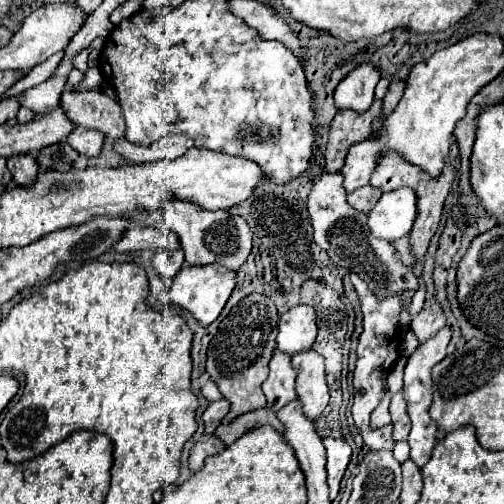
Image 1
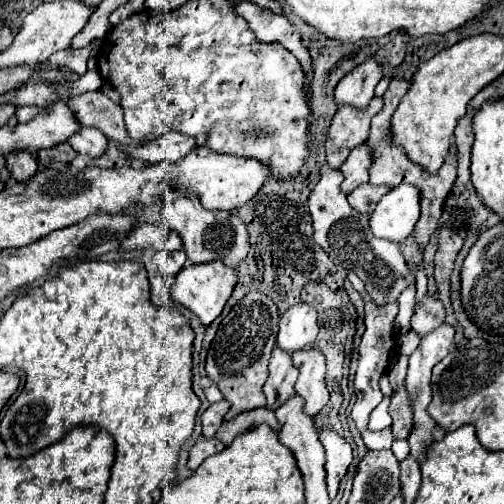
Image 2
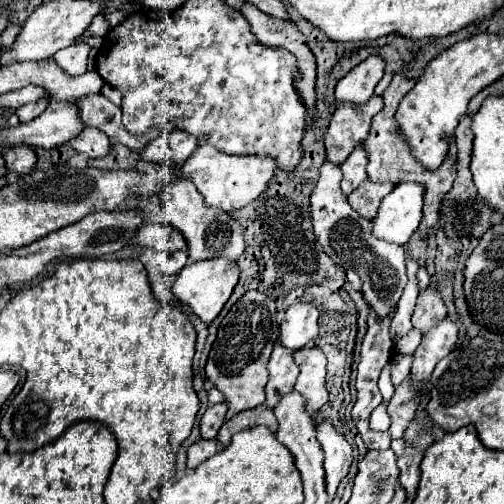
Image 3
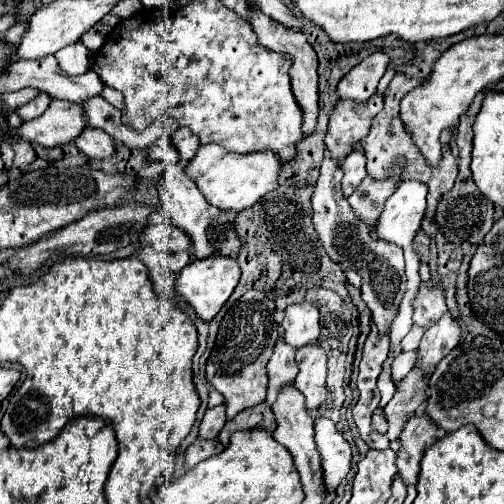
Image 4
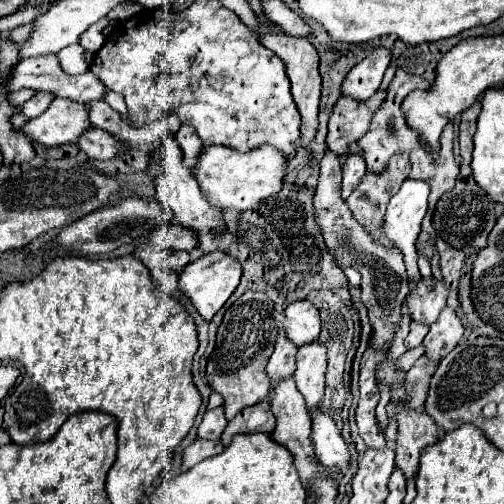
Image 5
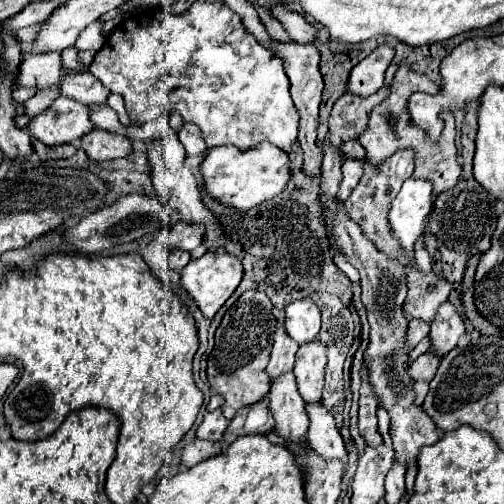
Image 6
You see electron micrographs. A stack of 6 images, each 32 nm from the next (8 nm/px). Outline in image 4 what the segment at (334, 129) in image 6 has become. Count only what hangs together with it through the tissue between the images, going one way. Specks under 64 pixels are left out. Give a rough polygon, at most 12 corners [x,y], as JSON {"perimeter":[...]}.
{"perimeter":[[382,96],[340,100],[328,122],[328,156],[342,162],[368,136]]}

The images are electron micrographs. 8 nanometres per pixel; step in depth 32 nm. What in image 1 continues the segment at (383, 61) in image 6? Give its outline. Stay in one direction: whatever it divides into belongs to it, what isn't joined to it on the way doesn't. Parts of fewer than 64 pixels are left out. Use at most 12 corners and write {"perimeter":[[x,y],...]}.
{"perimeter":[[354,68],[334,92],[338,110],[366,112],[380,74]]}

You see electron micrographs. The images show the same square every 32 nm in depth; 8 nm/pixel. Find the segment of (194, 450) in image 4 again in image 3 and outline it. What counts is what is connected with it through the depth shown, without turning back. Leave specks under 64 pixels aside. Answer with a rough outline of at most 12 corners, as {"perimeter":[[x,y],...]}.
{"perimeter":[[200,438],[190,446],[186,466],[196,468],[224,450],[216,438]]}

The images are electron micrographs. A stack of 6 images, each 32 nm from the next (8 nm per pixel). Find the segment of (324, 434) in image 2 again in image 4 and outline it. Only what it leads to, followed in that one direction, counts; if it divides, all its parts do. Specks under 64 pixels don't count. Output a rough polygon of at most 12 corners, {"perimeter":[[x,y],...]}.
{"perimeter":[[316,418],[314,440],[334,496],[352,450],[330,418]]}

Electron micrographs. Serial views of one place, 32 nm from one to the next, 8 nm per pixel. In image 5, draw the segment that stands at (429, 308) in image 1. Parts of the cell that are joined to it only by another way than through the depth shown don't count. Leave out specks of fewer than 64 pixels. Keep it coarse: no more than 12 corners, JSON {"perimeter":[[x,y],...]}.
{"perimeter":[[420,280],[408,300],[412,320],[434,324],[446,306],[448,288]]}

